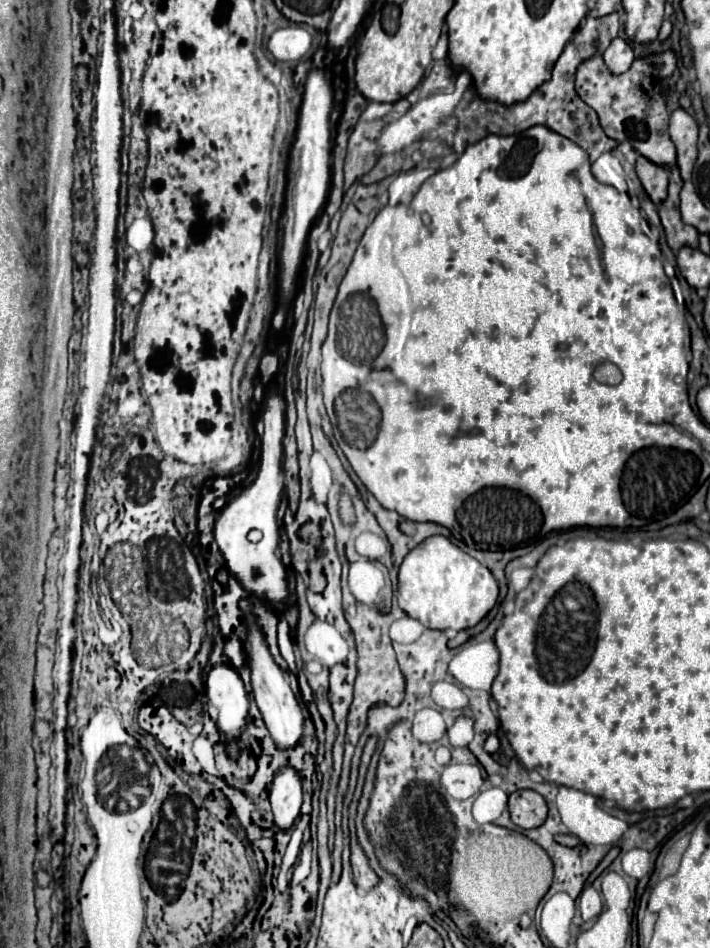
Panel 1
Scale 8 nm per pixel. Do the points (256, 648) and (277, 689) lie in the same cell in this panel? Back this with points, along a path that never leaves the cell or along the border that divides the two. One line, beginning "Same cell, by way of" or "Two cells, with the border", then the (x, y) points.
Same cell, by way of (266, 669)

